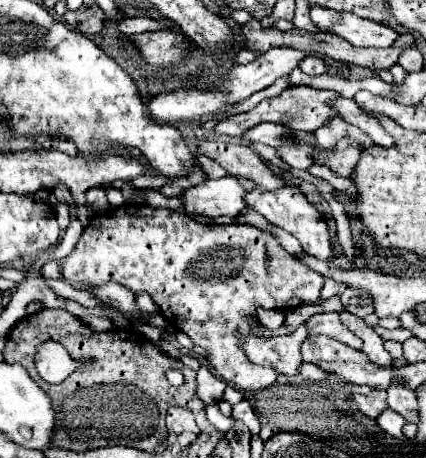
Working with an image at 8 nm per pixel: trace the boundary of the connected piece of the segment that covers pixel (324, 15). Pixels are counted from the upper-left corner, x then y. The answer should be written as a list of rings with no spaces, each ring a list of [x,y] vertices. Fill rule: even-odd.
[[[314,6],[310,8],[310,18],[318,30],[336,34],[360,48],[388,48],[398,38],[398,34],[386,24],[362,20],[348,12],[332,12]]]

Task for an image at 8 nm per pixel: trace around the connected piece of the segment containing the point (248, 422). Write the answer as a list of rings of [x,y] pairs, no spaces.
[[[248,400],[238,402],[238,404],[234,406],[232,416],[234,416],[236,420],[240,420],[252,434],[258,434],[258,432],[260,432],[260,422],[258,422],[258,418],[256,418],[256,414],[254,414],[254,410],[252,410],[252,406],[250,406]]]

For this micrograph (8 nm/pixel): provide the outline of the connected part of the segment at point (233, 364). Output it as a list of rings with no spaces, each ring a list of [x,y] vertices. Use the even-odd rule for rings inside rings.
[[[124,204],[102,214],[94,214],[84,228],[76,248],[62,262],[62,276],[86,286],[100,286],[104,282],[118,282],[132,292],[148,292],[158,306],[158,312],[168,318],[168,324],[188,334],[194,344],[208,352],[208,364],[220,374],[222,380],[240,390],[262,390],[274,384],[278,372],[272,368],[248,362],[244,342],[248,334],[266,338],[258,330],[256,310],[290,310],[300,304],[310,304],[320,296],[324,278],[308,270],[292,254],[288,254],[268,232],[248,224],[216,224],[200,222],[190,216],[166,208],[150,208],[144,204]],[[270,248],[270,270],[266,268],[266,250]]]

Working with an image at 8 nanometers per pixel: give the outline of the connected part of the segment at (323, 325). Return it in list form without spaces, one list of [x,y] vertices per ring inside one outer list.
[[[336,312],[332,314],[316,314],[312,318],[308,318],[306,322],[306,328],[308,328],[308,336],[330,336],[330,338],[336,338],[338,342],[350,346],[350,348],[360,348],[360,338],[356,338],[338,318]]]

